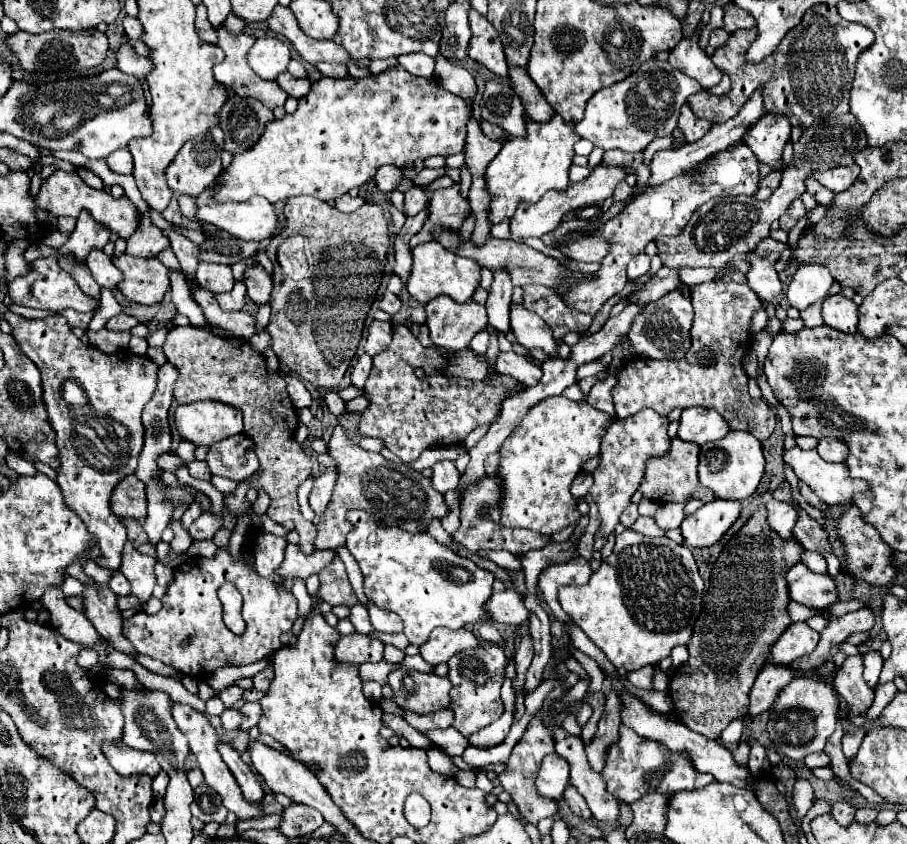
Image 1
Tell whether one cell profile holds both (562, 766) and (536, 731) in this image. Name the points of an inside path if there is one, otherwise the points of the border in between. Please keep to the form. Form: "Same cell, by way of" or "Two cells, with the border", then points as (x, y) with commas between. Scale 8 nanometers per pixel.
Two cells, with the border (556, 753), (549, 754), (543, 758), (535, 780), (535, 786), (539, 796), (558, 802)

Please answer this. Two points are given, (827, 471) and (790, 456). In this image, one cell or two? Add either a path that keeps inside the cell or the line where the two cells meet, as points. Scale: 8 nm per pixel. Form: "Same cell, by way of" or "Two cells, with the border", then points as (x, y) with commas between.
Same cell, by way of (809, 469)

